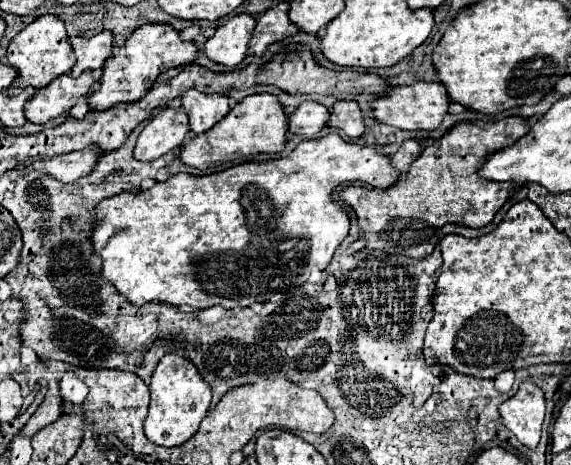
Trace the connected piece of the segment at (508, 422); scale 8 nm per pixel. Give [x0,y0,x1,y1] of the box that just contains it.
[499,382,545,448]

